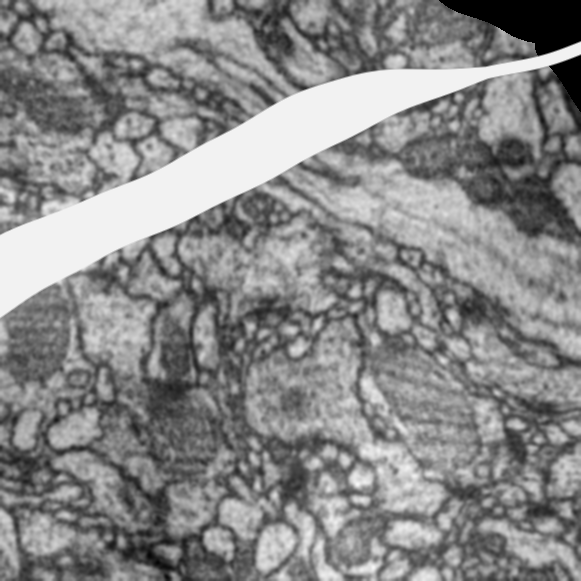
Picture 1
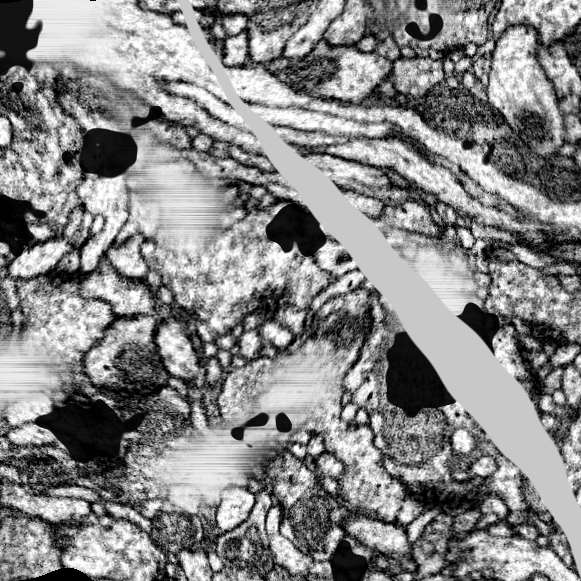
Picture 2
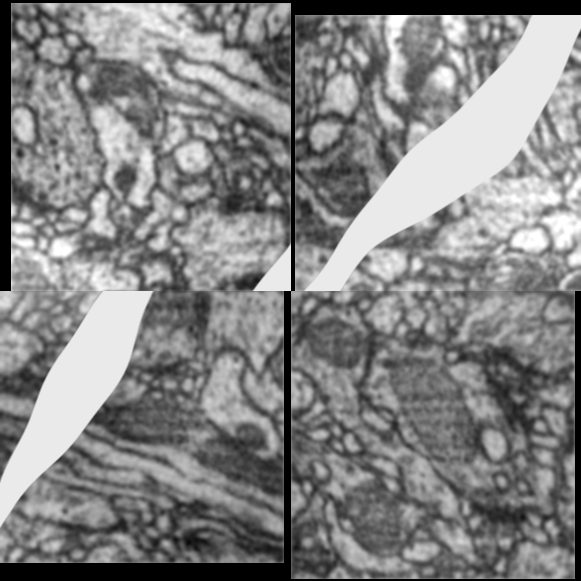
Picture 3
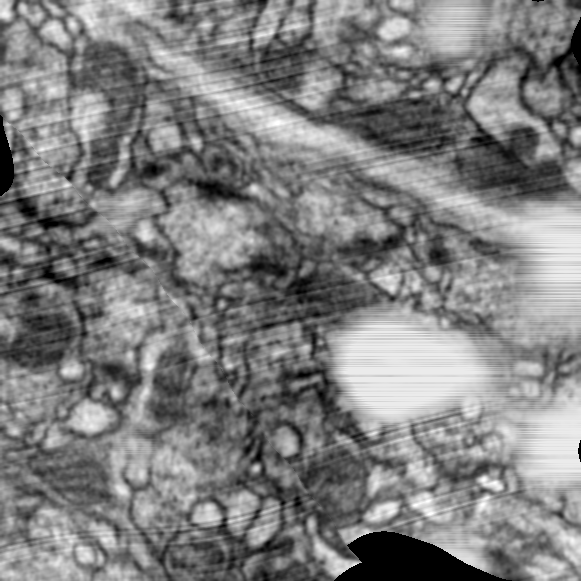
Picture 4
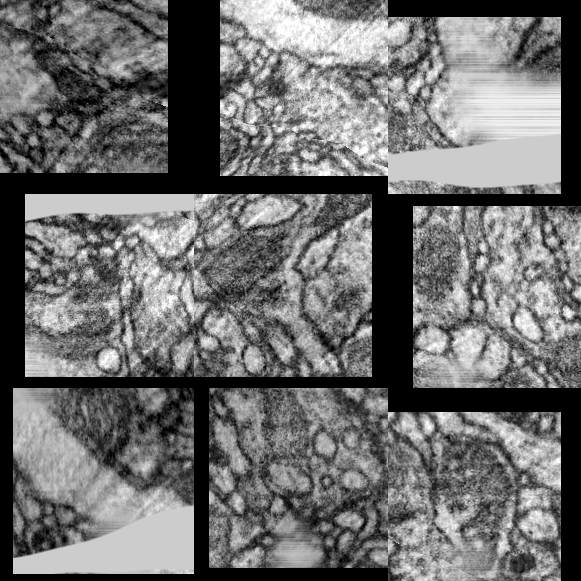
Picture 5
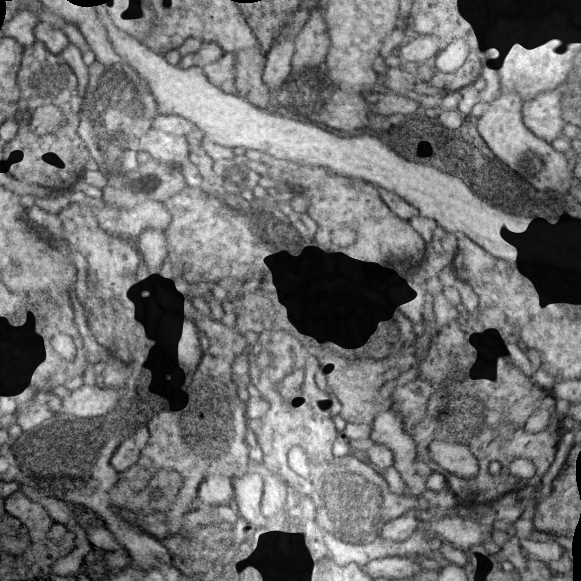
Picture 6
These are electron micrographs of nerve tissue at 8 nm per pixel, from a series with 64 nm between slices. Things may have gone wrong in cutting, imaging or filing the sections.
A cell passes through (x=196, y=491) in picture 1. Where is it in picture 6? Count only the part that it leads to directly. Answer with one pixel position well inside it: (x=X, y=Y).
(x=207, y=430)

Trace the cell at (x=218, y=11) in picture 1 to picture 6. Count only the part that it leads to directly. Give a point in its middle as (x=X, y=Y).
(x=208, y=54)

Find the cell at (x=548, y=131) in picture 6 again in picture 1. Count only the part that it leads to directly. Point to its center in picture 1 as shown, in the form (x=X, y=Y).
(x=552, y=105)

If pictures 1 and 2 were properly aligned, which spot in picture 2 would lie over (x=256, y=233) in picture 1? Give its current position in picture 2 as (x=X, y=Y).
(x=232, y=223)

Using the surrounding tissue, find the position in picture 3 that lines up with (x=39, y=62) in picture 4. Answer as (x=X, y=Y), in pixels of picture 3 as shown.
(x=42, y=81)

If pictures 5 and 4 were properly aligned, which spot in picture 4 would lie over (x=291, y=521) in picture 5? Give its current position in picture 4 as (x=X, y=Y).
(x=432, y=474)

